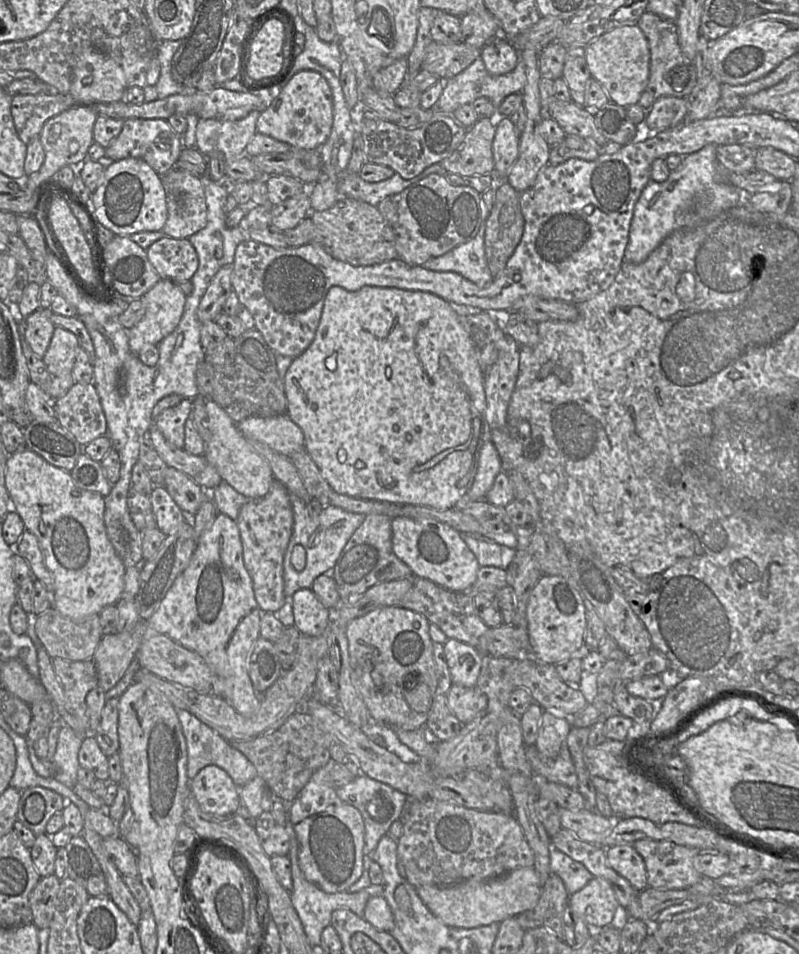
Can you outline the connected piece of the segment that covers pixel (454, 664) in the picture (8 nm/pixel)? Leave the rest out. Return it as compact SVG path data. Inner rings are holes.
M448 639L442 646L453 685L475 687L485 656L470 644L456 639Z

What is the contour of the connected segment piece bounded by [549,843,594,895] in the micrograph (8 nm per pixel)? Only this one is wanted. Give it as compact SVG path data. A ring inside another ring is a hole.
M552 843L549 865L550 872L553 872L562 879L570 895L581 890L592 878L594 878L583 864L555 849Z

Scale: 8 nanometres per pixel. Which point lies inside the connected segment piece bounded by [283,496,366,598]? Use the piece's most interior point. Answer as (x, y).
(322, 539)

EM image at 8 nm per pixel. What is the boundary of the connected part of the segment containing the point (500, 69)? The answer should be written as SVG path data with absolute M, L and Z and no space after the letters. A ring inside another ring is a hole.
M497 37L481 48L480 59L489 74L500 76L516 68L520 61L520 50L504 37Z

